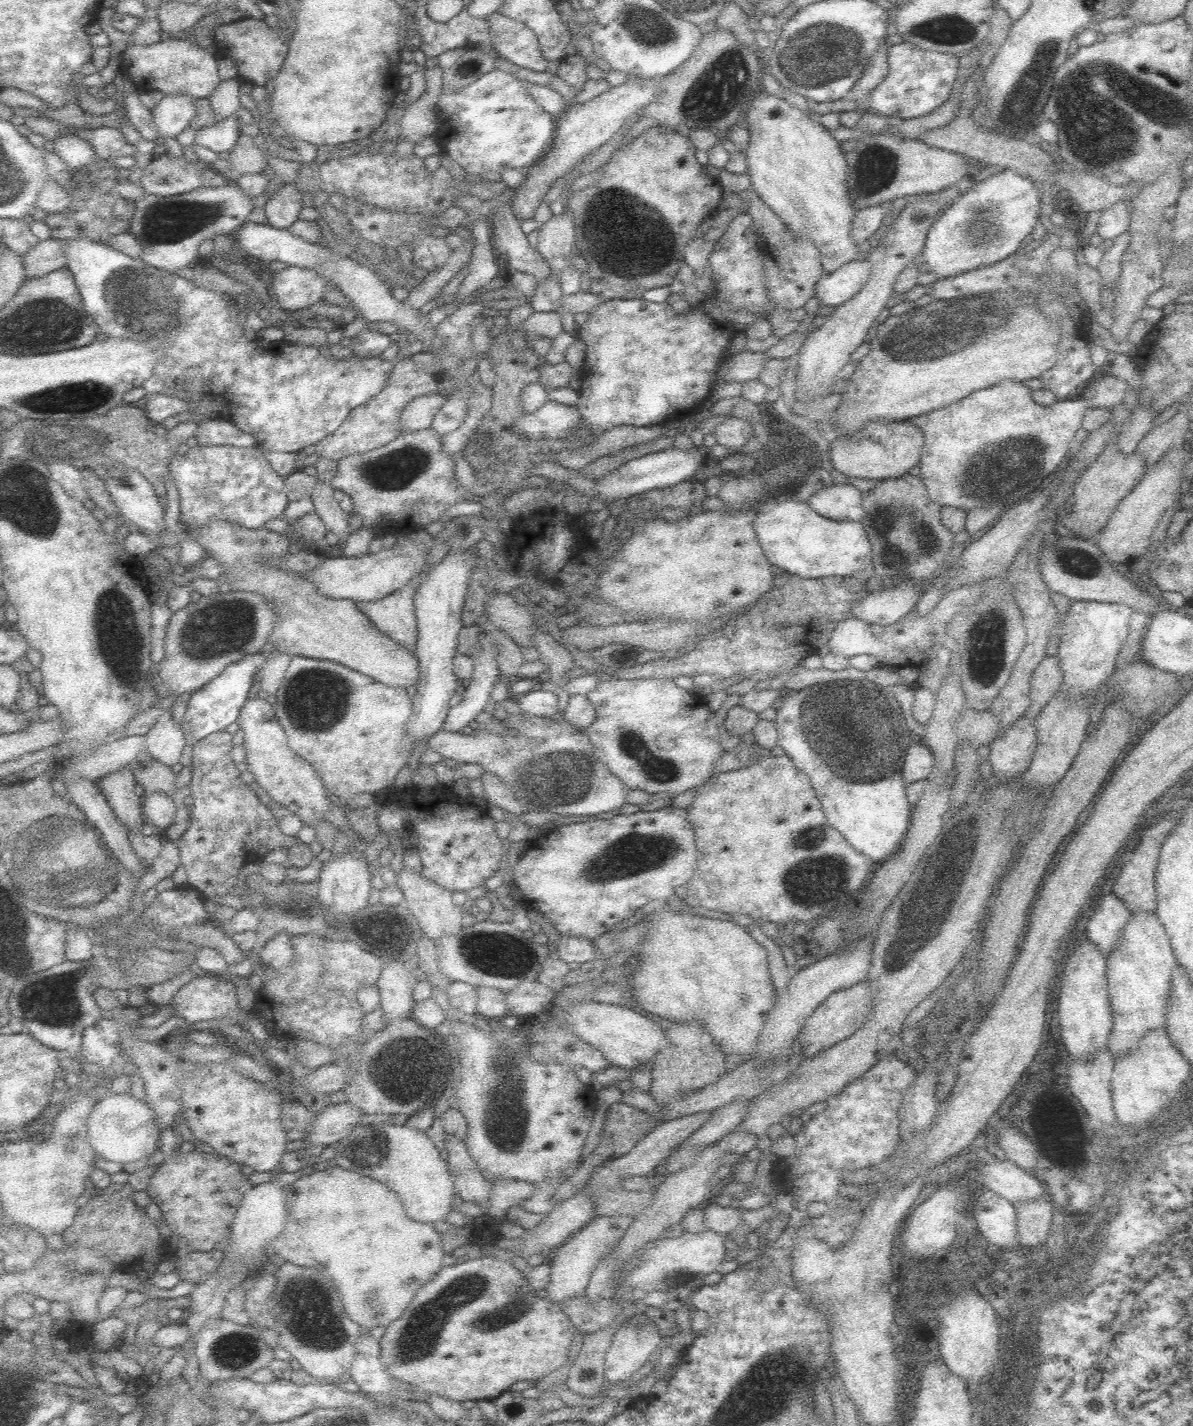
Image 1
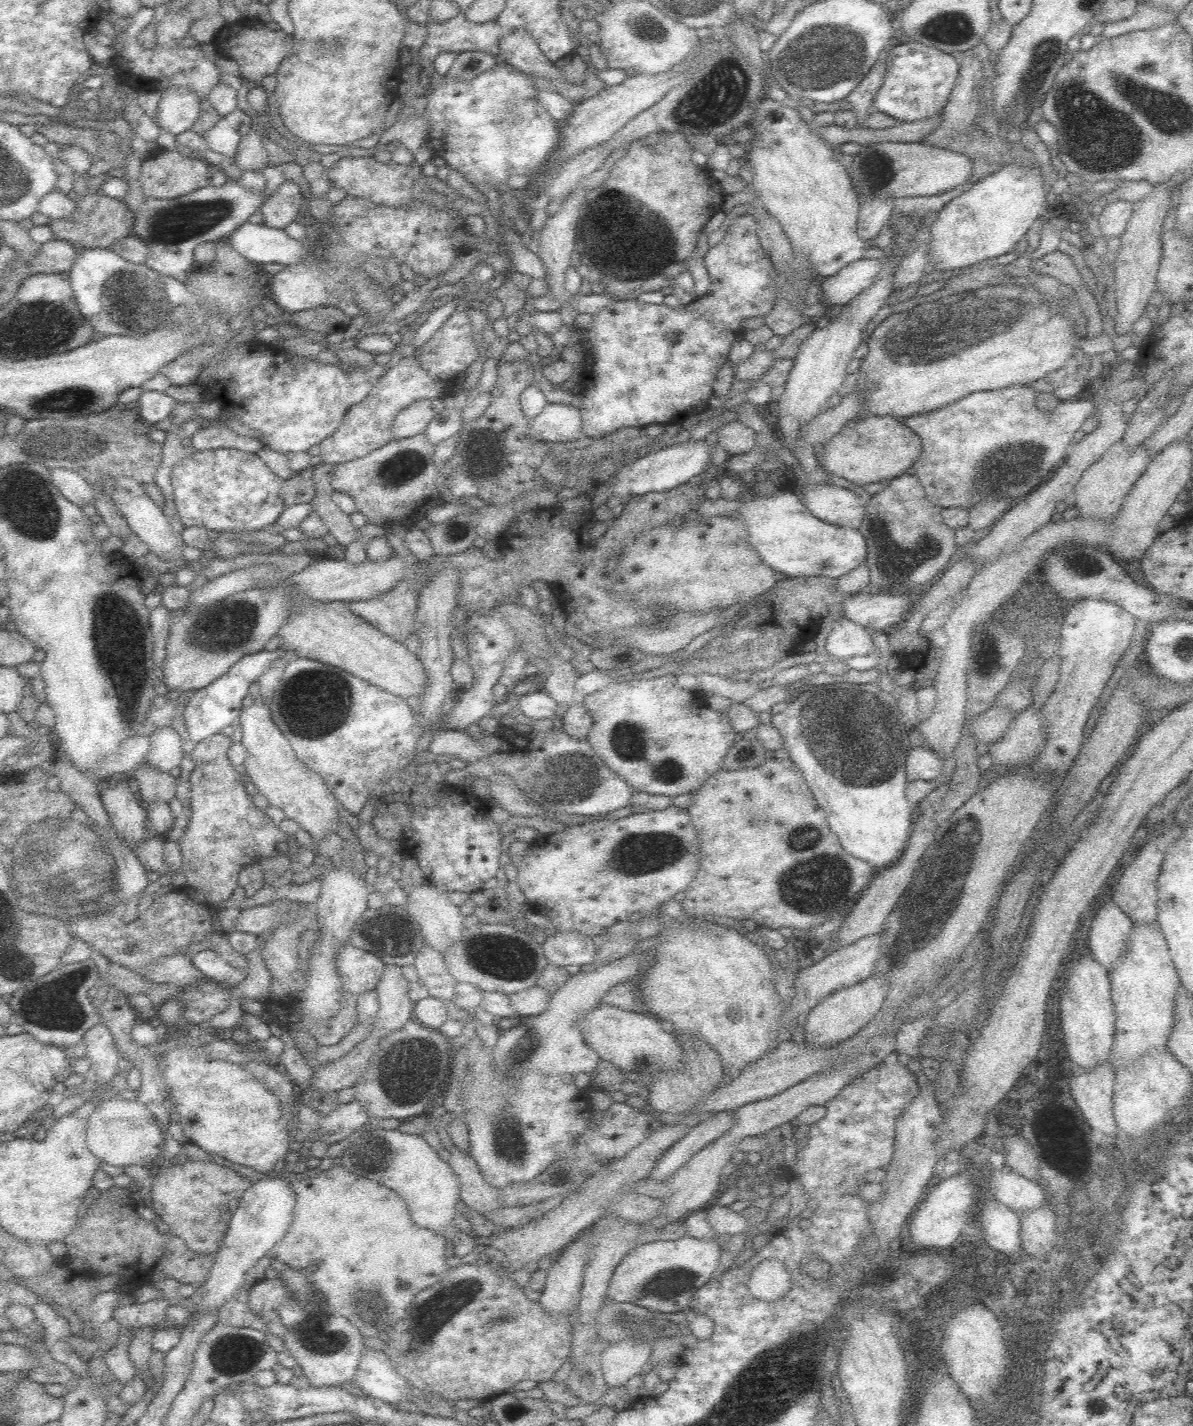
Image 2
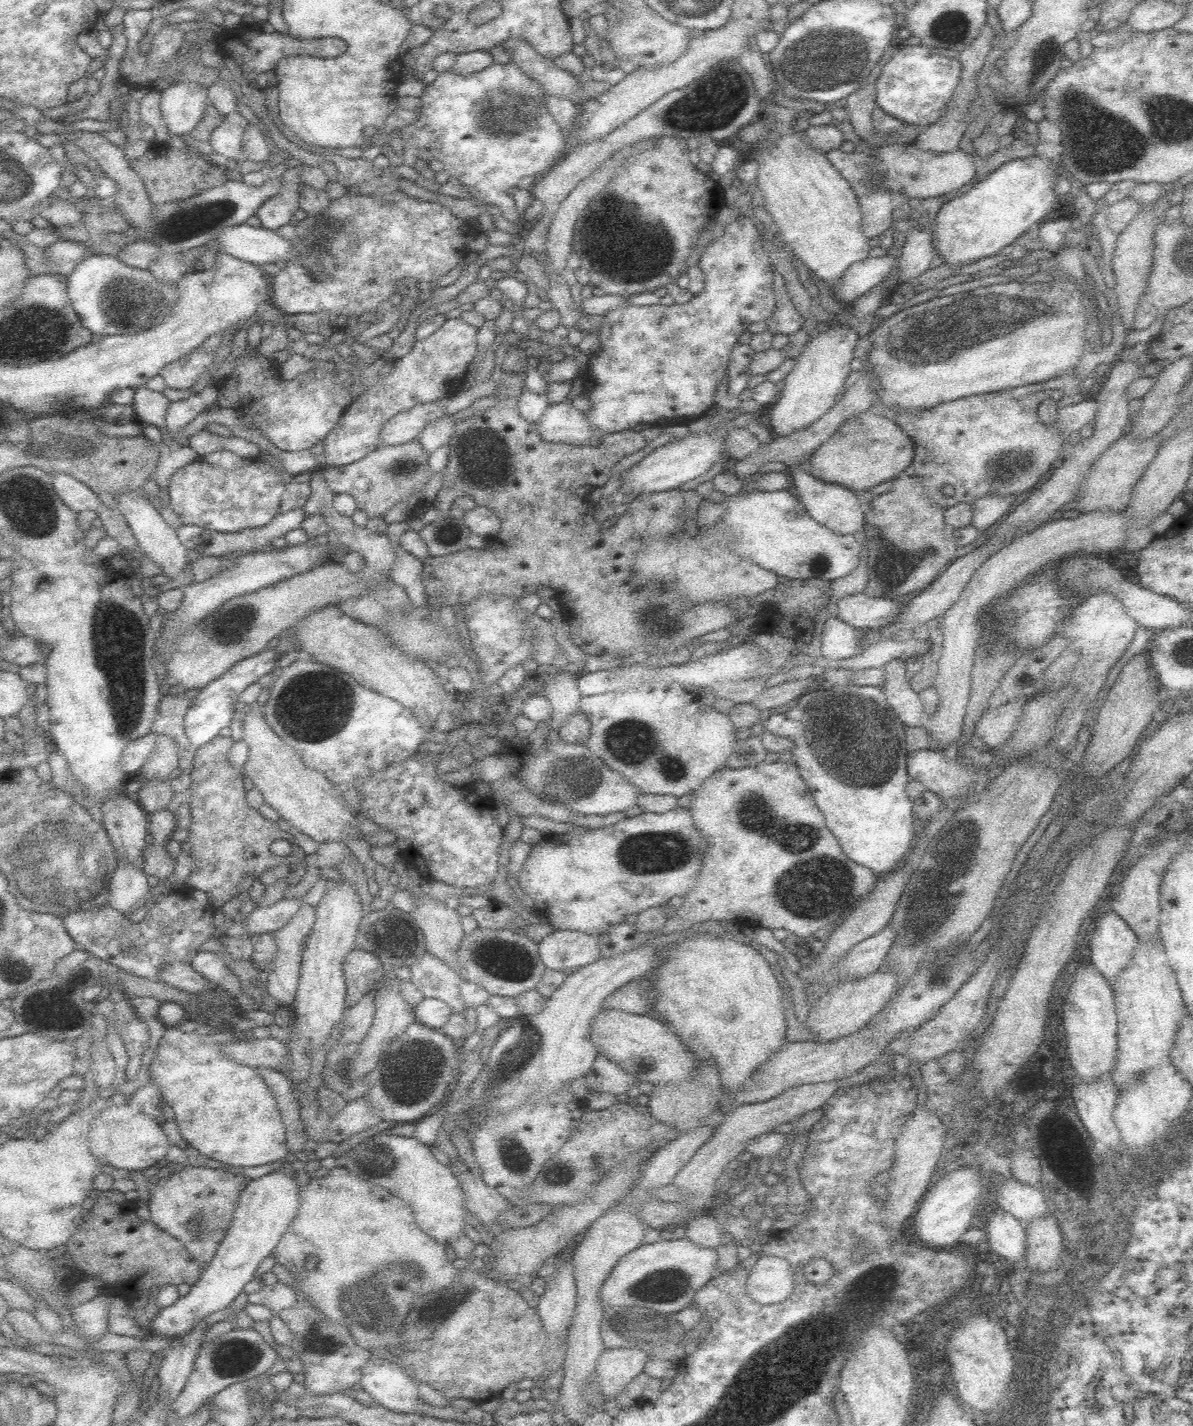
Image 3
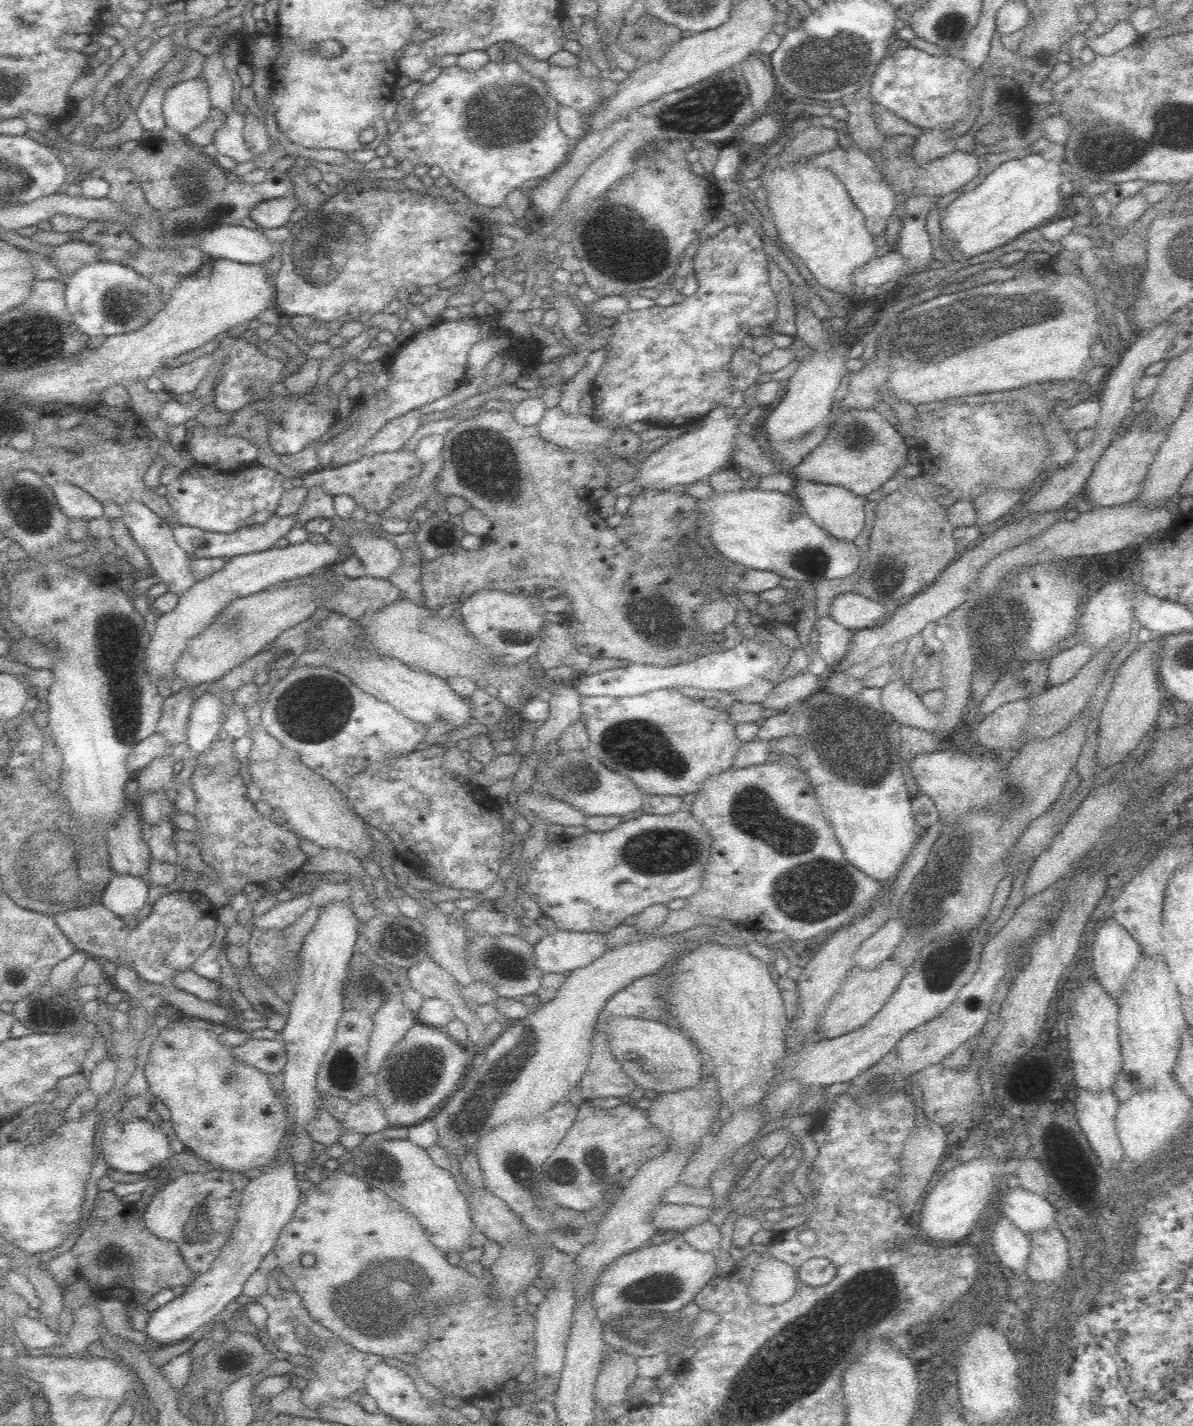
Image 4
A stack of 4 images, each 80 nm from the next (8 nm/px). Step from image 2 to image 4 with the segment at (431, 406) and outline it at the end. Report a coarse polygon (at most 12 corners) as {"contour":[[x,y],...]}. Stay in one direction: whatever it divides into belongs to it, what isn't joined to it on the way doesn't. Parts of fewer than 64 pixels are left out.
{"contour":[[414,409],[389,420],[362,456],[403,449],[423,423]]}

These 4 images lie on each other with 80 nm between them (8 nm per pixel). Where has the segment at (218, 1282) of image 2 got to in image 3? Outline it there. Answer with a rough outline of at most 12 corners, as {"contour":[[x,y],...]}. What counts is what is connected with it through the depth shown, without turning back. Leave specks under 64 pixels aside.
{"contour":[[296,1176],[252,1179],[201,1278],[147,1332],[226,1309],[298,1214]]}

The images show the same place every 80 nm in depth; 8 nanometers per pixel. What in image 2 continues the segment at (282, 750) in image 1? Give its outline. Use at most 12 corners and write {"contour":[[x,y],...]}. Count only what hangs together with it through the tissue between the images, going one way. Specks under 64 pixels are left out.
{"contour":[[268,703],[241,709],[243,775],[313,843],[349,819]]}

